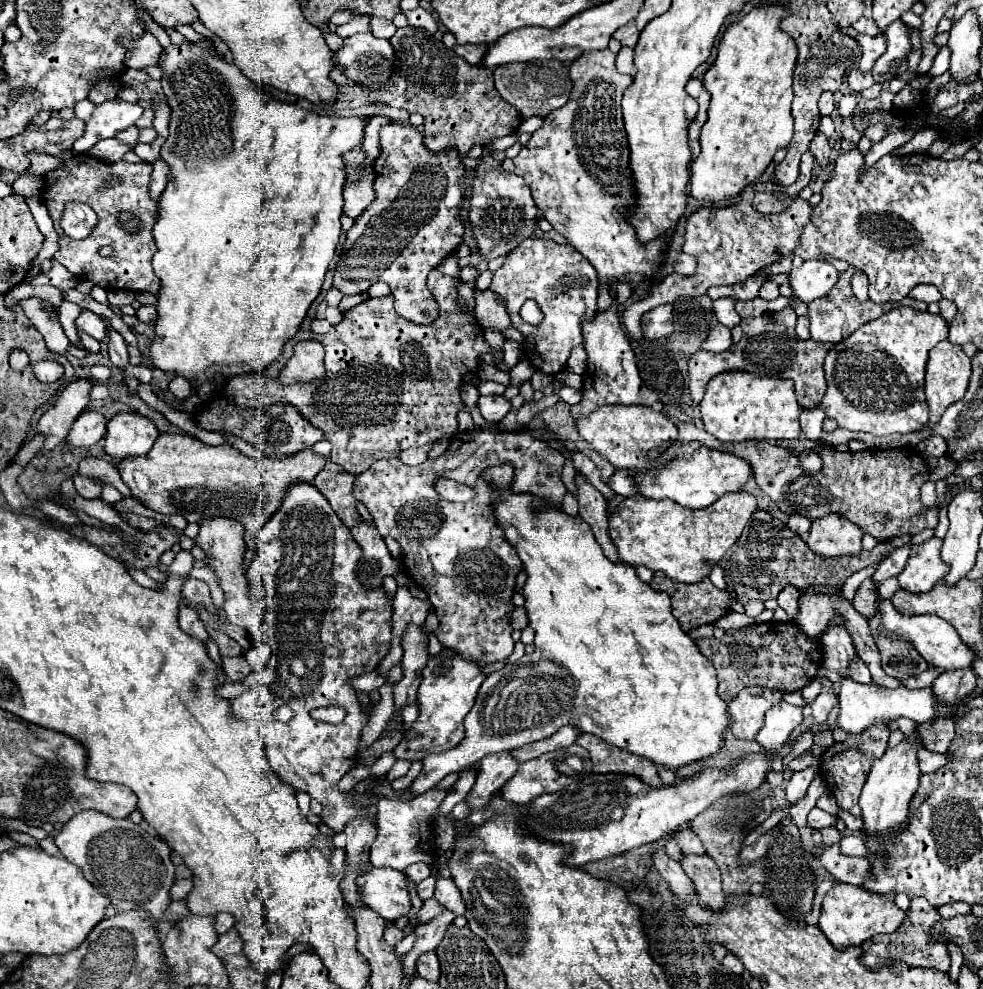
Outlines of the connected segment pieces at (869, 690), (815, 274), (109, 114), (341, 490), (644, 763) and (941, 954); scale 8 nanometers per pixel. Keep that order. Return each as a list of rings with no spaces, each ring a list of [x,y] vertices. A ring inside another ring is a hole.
[[[837,678],[837,682],[841,684],[841,692],[839,692],[839,714],[837,714],[837,726],[843,728],[849,734],[861,734],[863,730],[867,730],[869,726],[877,724],[877,722],[893,722],[901,716],[911,718],[913,722],[921,724],[921,722],[929,722],[939,718],[939,702],[933,694],[931,688],[923,688],[923,690],[909,690],[905,686],[889,690],[883,686],[877,686],[875,682],[869,684],[859,684],[851,678]]]
[[[807,260],[799,270],[791,270],[789,276],[793,292],[809,304],[835,286],[839,272],[825,260]]]
[[[121,98],[99,104],[91,120],[85,124],[85,134],[73,144],[73,150],[77,154],[87,154],[95,142],[103,138],[115,138],[117,132],[135,126],[141,116],[143,108],[139,104],[131,104]]]
[[[327,462],[325,468],[313,480],[315,488],[321,494],[325,494],[325,498],[331,502],[337,516],[349,528],[361,520],[361,516],[355,510],[353,482],[355,482],[355,476],[345,472],[339,464],[333,464],[333,462]]]
[[[581,734],[577,738],[577,744],[589,750],[593,760],[593,772],[627,772],[637,774],[643,778],[643,782],[661,786],[661,778],[653,766],[653,762],[629,754],[627,750],[621,750],[617,746],[611,746],[603,738],[595,738],[593,734]]]
[[[913,898],[911,906],[907,910],[907,918],[901,924],[901,930],[897,930],[897,934],[887,934],[887,936],[875,936],[871,940],[867,940],[863,944],[863,954],[861,954],[861,962],[867,968],[883,968],[883,966],[893,966],[895,962],[901,962],[909,968],[919,966],[919,968],[933,968],[933,970],[941,970],[947,972],[951,958],[947,954],[945,942],[941,942],[939,938],[933,936],[933,926],[941,920],[937,908],[933,908],[925,898]]]

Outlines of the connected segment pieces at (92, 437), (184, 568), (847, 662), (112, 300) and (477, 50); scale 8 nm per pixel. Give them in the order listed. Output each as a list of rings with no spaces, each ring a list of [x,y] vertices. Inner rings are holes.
[[[83,412],[73,424],[67,442],[77,448],[93,446],[105,436],[105,428],[107,428],[107,418],[101,412]]]
[[[181,550],[181,552],[177,552],[177,558],[173,560],[173,564],[169,566],[167,576],[181,576],[181,578],[187,580],[191,576],[193,564],[195,564],[193,554],[189,550]]]
[[[827,628],[821,638],[825,650],[825,668],[841,674],[851,674],[851,662],[857,658],[853,640],[845,628]]]
[[[109,292],[109,304],[111,306],[123,306],[123,304],[133,304],[135,302],[135,294],[133,292]]]
[[[457,44],[453,50],[455,50],[457,56],[465,58],[469,64],[479,64],[479,60],[481,60],[481,56],[485,54],[487,46],[485,46],[485,44],[465,44],[465,46]]]

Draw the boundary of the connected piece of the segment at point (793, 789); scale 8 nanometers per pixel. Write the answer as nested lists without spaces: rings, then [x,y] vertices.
[[[807,768],[807,770],[795,772],[795,774],[791,776],[791,780],[789,780],[789,784],[787,784],[787,800],[789,800],[791,804],[797,804],[799,800],[805,798],[807,788],[809,788],[815,772],[817,772],[817,770],[809,770],[809,768]]]

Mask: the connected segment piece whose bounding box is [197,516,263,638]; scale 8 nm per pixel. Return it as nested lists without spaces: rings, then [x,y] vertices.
[[[209,518],[201,524],[201,530],[197,534],[197,546],[203,548],[203,552],[209,556],[211,554],[211,568],[215,570],[215,574],[219,576],[219,584],[225,592],[225,612],[227,612],[227,620],[231,624],[241,626],[243,630],[247,630],[253,638],[261,636],[261,620],[263,620],[263,604],[253,602],[253,598],[249,596],[249,588],[247,588],[247,576],[241,568],[243,564],[243,554],[245,554],[245,540],[243,540],[243,524],[235,518]]]

